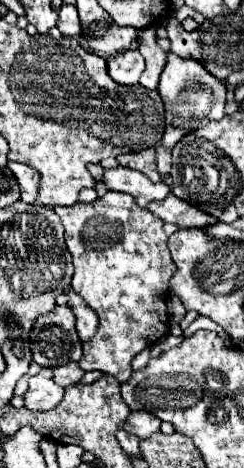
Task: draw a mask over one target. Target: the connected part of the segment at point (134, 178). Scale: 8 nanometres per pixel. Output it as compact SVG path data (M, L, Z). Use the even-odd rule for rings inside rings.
M123 166L105 170L101 182L107 186L107 190L131 194L141 208L145 208L153 200L163 200L169 194L169 188L165 182L153 184L145 174Z

